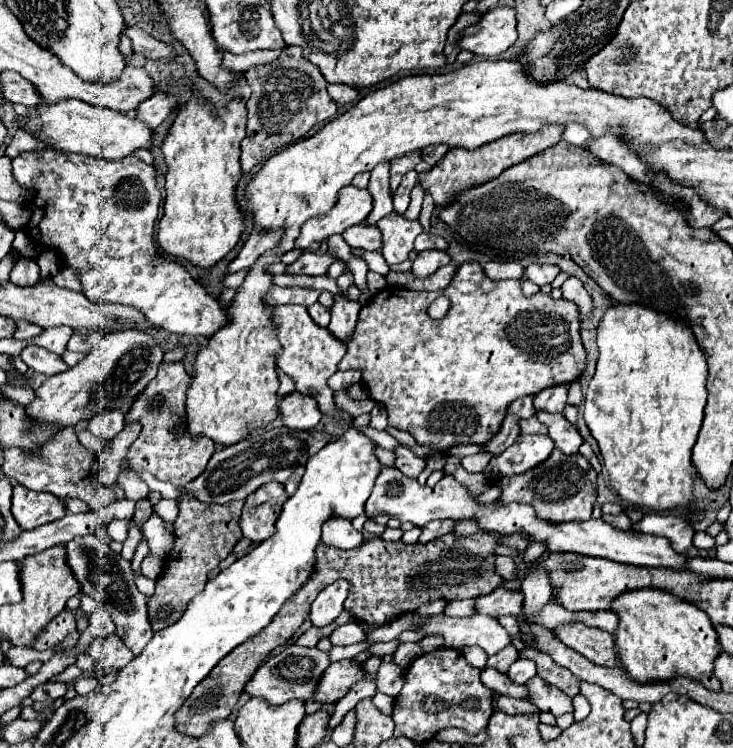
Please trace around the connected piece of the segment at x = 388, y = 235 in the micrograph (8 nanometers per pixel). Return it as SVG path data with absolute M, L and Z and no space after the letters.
M388 214L376 222L376 228L384 234L382 256L386 264L398 264L408 260L416 236L422 232L418 220L406 220L402 214Z

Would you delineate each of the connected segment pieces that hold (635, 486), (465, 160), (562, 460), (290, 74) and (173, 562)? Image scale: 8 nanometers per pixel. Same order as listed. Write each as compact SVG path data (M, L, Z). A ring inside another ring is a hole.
M612 304L610 308L606 308L604 316L600 318L598 324L598 364L596 364L596 374L588 386L586 398L584 398L584 420L586 426L590 430L590 434L596 438L604 466L610 474L610 484L614 486L614 490L620 494L620 498L626 504L634 504L638 508L650 508L650 510L670 510L674 506L686 506L692 500L692 446L696 444L696 436L700 432L702 420L704 420L704 406L706 406L706 374L708 374L708 366L706 366L706 358L694 338L694 332L690 330L688 322L670 318L668 314L662 314L654 308L642 306L642 304Z
M550 124L542 126L536 134L508 134L506 138L498 138L498 142L490 142L490 146L480 146L478 150L448 150L446 158L438 162L438 166L432 166L426 172L420 172L420 184L424 190L428 190L436 202L438 208L446 206L458 192L484 184L488 178L498 176L502 170L506 170L512 164L520 164L528 160L530 156L558 144L562 140L564 126Z
M554 450L552 456L534 470L520 476L500 478L496 484L502 486L502 496L500 496L502 504L508 502L532 504L536 508L538 518L546 518L550 522L588 520L592 516L592 508L596 502L596 488L598 488L596 472L590 466L590 462L582 454L566 456L560 450Z
M286 46L274 62L266 66L252 66L244 72L244 76L252 88L252 96L246 104L246 140L240 144L240 162L244 174L262 164L282 146L298 142L316 126L322 126L336 116L338 106L326 92L328 82L314 64L302 58L300 46Z
M182 500L180 514L174 522L174 548L166 554L162 574L156 582L156 592L148 602L148 616L152 630L158 632L174 622L186 610L188 602L204 590L208 572L214 570L242 538L240 512L244 500L232 500L228 504L204 504L198 500Z

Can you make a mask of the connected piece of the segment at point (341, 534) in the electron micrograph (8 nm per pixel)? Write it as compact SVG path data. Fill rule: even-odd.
M330 518L330 522L324 524L322 528L322 542L326 546L334 546L340 550L350 550L356 548L364 542L362 534L352 528L350 520L346 518Z

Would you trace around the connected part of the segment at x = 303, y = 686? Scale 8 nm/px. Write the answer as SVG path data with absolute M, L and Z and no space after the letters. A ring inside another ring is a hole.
M298 644L288 646L286 650L282 650L280 654L268 658L252 676L252 680L246 684L244 692L250 696L260 696L264 700L268 700L270 704L278 706L284 704L292 698L298 700L310 700L314 696L314 690L318 686L318 678L322 678L326 666L330 666L330 656L328 652L322 652L318 648L302 648Z

